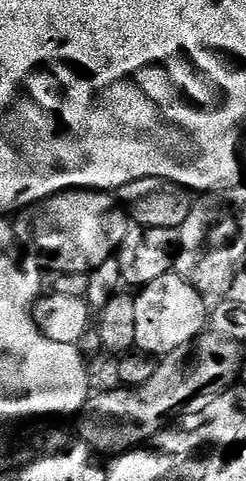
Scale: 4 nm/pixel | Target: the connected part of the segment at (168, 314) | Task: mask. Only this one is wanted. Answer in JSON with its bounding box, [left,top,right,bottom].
[134,271,210,355]

